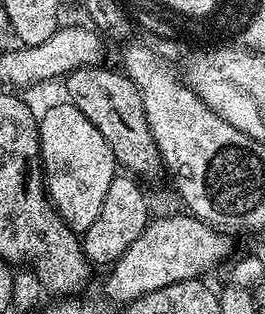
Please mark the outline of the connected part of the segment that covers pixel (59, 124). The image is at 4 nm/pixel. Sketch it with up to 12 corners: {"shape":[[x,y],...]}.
{"shape":[[75,105],[39,116],[49,199],[72,232],[99,218],[119,175]]}

